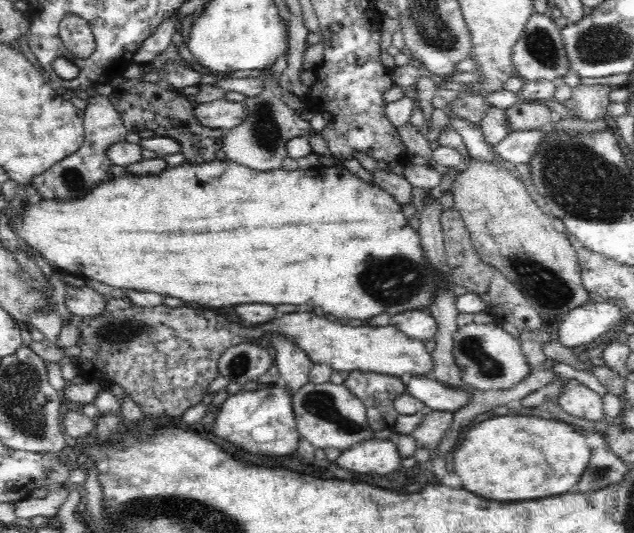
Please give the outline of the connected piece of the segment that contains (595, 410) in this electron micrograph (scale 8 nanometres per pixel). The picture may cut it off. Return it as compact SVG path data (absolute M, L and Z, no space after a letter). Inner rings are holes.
M566 379L566 390L560 394L558 404L560 408L576 418L589 418L589 420L606 421L602 397L591 388L584 386L576 379Z

